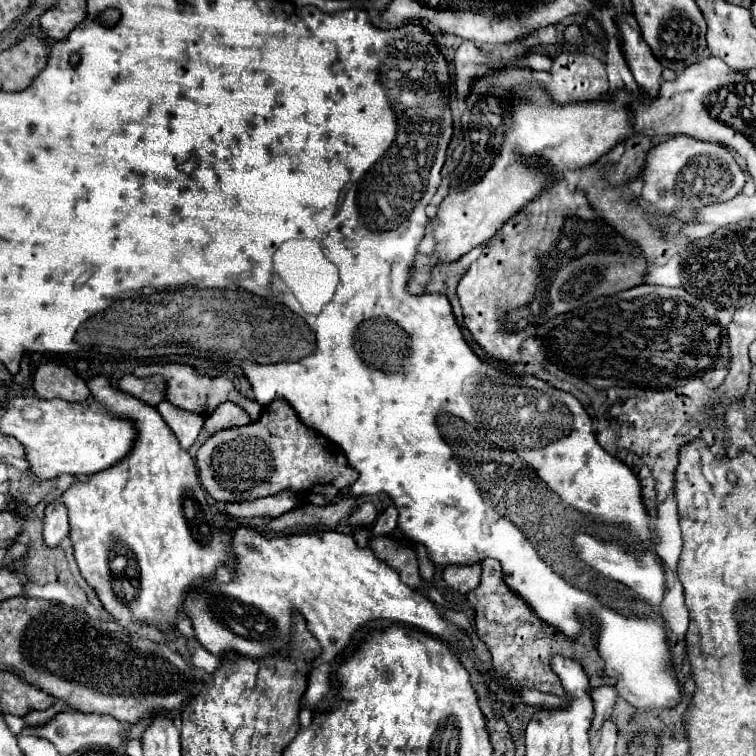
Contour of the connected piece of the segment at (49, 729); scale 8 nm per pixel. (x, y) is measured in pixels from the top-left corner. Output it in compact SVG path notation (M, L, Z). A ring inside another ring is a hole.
M62 711L56 717L52 717L52 721L44 723L44 725L36 725L36 727L24 725L22 733L24 735L36 735L36 737L42 737L42 739L50 741L60 755L70 755L70 753L74 753L82 747L88 747L88 745L120 747L122 741L124 741L124 727L114 717L94 715L94 713L86 715L86 713L78 713L78 711Z

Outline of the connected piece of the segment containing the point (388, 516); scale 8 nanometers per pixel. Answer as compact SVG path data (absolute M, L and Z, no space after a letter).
M390 505L381 513L375 521L370 537L390 534L398 522L398 511L394 505Z

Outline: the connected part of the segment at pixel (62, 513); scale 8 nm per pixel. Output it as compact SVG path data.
M52 501L44 511L44 541L56 547L68 535L68 509L62 501Z

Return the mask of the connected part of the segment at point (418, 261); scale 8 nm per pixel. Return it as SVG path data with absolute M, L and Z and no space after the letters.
M416 255L414 263L412 263L412 269L410 269L410 279L408 279L408 291L414 293L414 295L420 295L424 293L424 287L426 287L426 281L430 279L430 263L432 259L428 255Z

